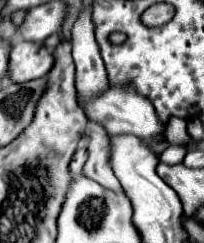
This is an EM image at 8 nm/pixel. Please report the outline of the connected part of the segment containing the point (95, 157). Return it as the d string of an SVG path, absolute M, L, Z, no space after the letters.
M88 122L88 130L92 130L92 142L88 146L88 160L82 172L94 182L100 182L104 188L122 192L120 182L114 178L112 170L108 170L108 132L94 122Z

